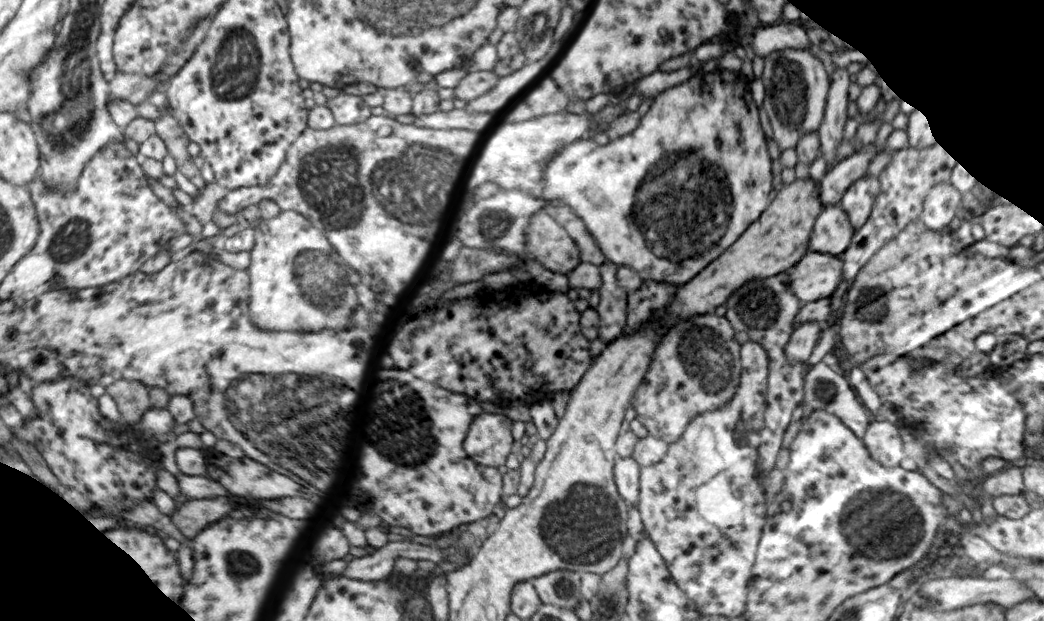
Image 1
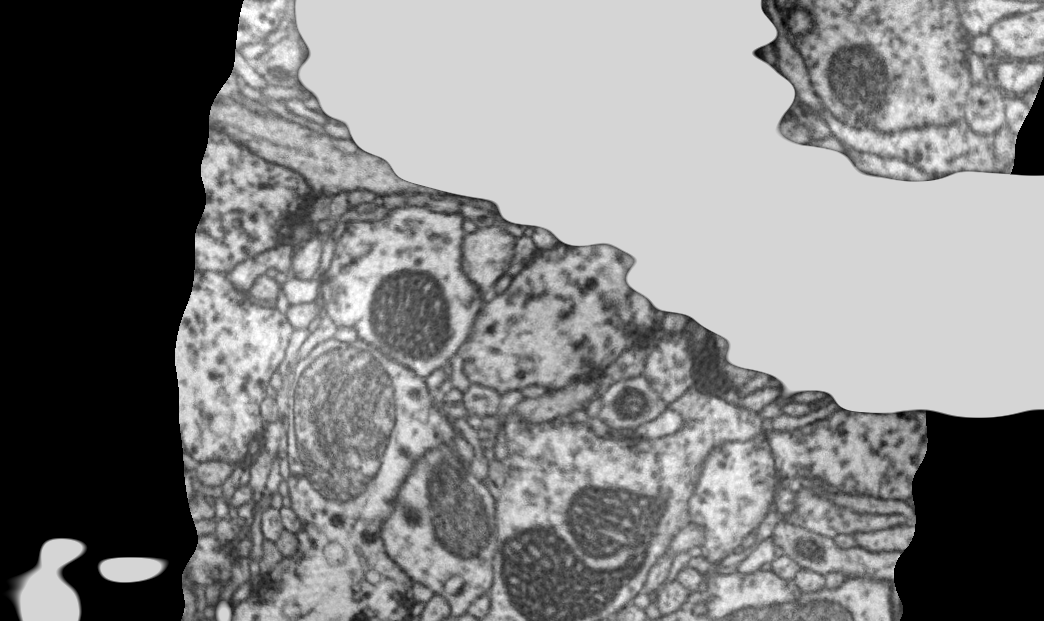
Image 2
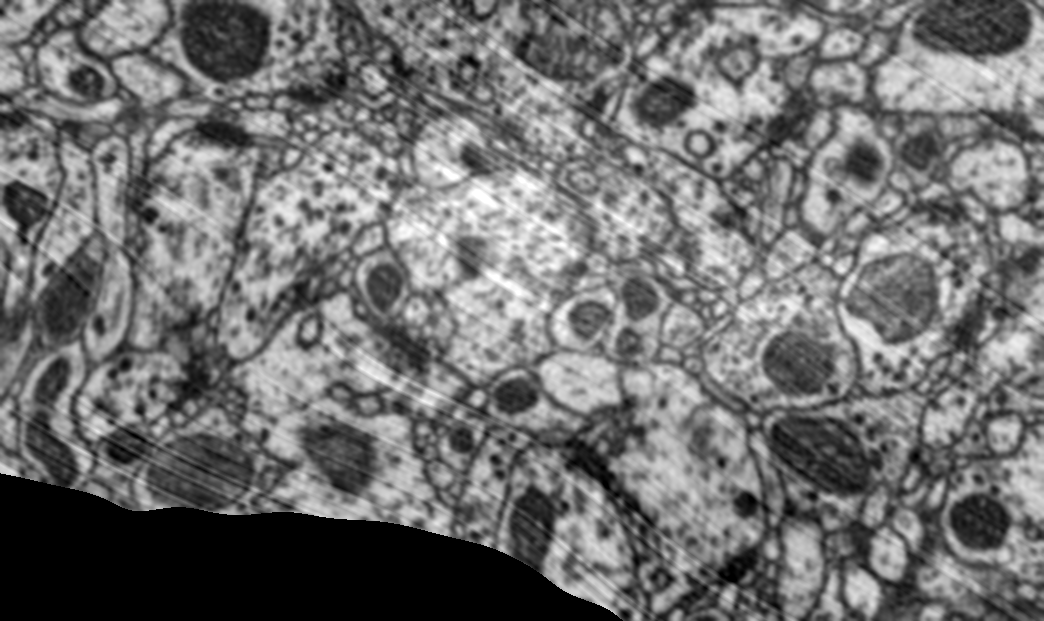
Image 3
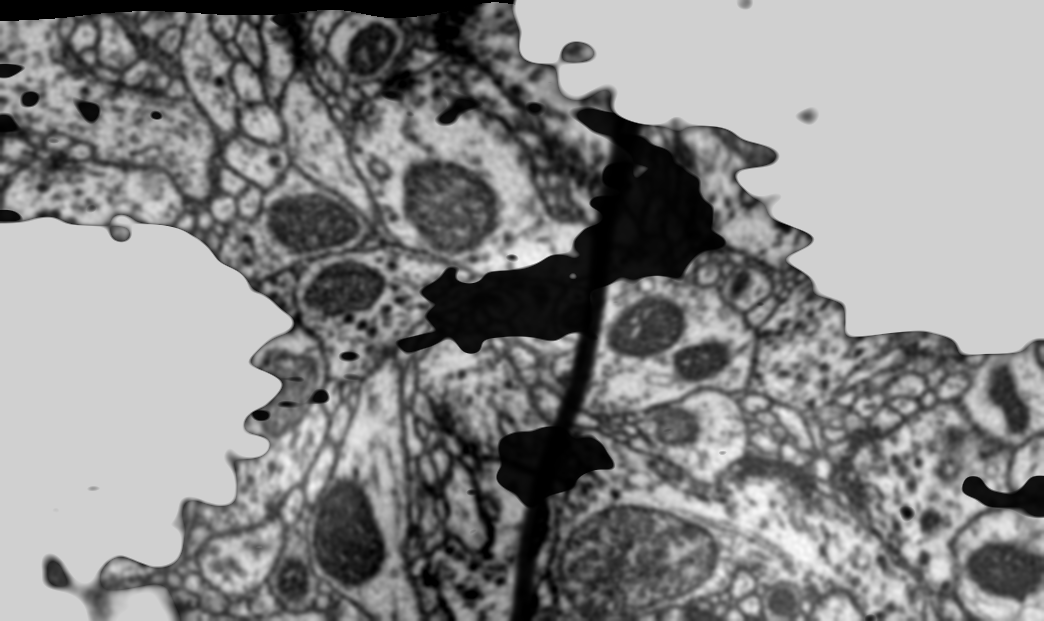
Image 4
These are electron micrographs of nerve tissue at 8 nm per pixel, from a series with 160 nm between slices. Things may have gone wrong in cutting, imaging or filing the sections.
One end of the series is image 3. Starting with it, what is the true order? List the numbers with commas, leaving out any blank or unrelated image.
3, 4, 1, 2

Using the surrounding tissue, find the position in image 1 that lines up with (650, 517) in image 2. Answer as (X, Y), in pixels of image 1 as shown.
(452, 162)

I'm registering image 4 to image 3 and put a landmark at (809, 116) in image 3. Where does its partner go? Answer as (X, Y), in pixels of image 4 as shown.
(408, 576)

